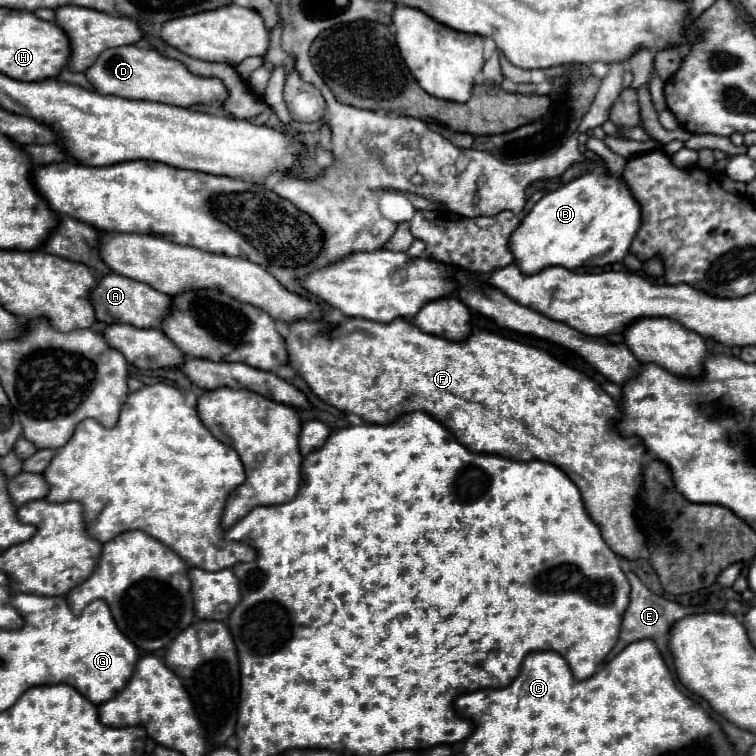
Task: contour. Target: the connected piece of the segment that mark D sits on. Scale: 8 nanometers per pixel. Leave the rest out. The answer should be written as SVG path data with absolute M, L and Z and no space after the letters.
M139 46L109 48L95 60L95 64L85 74L99 94L113 94L129 100L149 100L189 108L193 104L211 104L227 98L227 90L221 80L193 76L177 60L169 60L151 48Z

